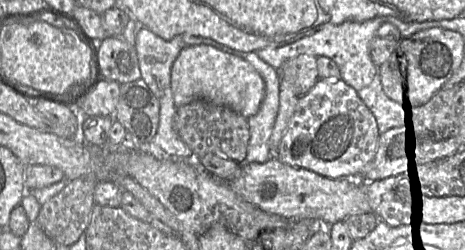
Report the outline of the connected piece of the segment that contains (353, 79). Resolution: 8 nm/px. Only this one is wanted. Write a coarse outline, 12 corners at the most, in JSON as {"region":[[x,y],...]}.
{"region":[[387,16],[326,25],[256,52],[279,69],[301,54],[333,59],[356,91],[378,74],[370,42]]}

